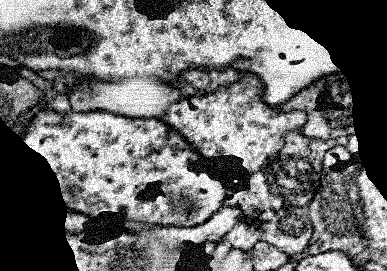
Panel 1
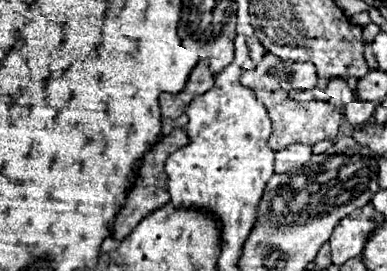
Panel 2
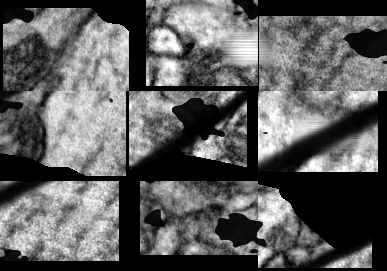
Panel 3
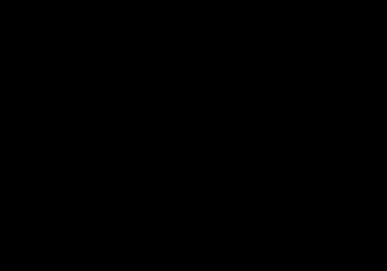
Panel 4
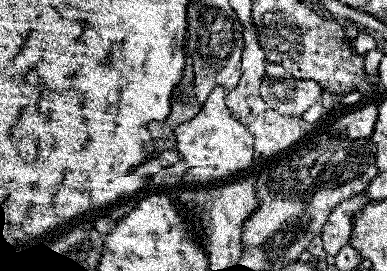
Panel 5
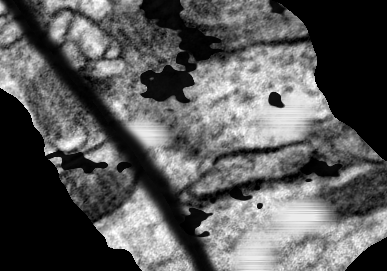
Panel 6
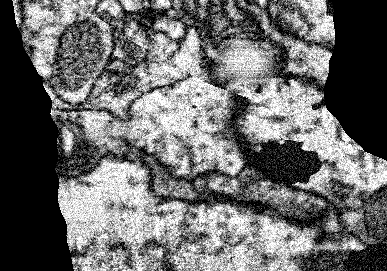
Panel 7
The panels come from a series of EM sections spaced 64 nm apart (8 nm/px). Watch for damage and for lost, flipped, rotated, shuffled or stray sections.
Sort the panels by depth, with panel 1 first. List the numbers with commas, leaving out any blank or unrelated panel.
1, 6, 7, 3, 2, 5

